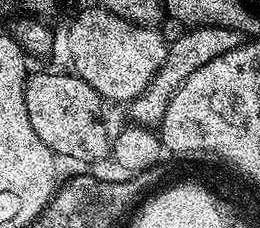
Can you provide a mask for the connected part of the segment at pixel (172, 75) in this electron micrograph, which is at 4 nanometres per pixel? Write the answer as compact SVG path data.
M190 27L185 29L178 41L168 44L168 52L158 69L158 73L150 81L139 97L130 104L133 124L142 127L159 128L166 117L169 101L178 93L178 89L190 77L190 73L198 73L202 65L214 61L214 57L222 57L222 53L230 53L230 49L238 49L242 42L241 32L225 27Z

